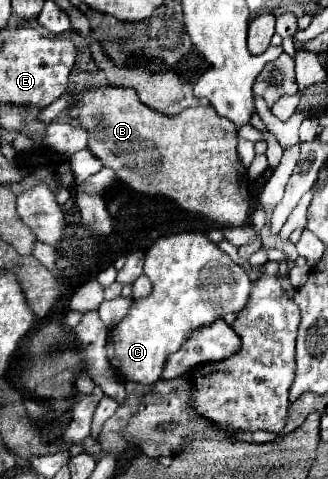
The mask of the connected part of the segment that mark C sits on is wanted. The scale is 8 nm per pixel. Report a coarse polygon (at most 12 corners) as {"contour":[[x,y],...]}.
{"contour":[[206,233],[160,237],[108,345],[154,383],[198,329],[240,313],[252,281]]}

